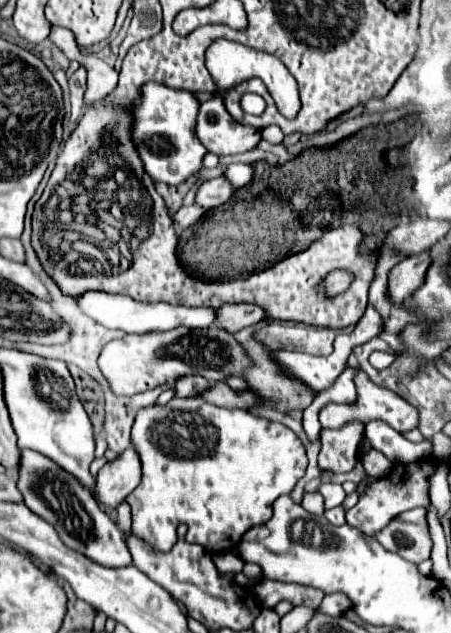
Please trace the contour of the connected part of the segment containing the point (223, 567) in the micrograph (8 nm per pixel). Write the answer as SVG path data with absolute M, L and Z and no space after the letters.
M222 552L222 554L212 554L218 570L222 574L238 574L242 572L242 566L244 562L234 554L234 552Z

